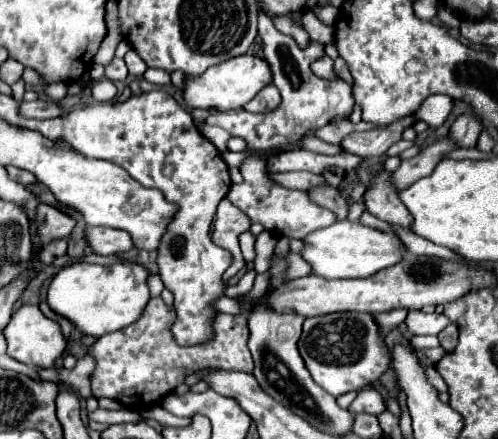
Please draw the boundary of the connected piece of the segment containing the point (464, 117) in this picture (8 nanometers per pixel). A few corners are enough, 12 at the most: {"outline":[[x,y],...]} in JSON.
{"outline":[[466,112],[454,120],[450,138],[476,146],[482,122]]}

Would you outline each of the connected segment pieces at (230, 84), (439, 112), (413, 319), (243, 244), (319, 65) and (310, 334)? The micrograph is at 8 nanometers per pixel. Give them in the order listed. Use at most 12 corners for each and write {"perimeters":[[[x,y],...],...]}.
{"perimeters":[[[244,54],[186,76],[192,108],[238,110],[272,82],[268,62]],[[446,94],[428,96],[414,116],[430,128],[444,124],[452,110]],[[410,310],[412,334],[438,334],[450,324],[444,314]],[[252,232],[240,236],[240,248],[246,262],[256,258]],[[328,56],[312,64],[312,72],[326,80],[338,78]],[[374,316],[306,318],[300,356],[334,398],[390,366]]]}

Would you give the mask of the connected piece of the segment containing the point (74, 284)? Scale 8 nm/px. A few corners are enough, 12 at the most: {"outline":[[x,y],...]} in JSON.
{"outline":[[126,260],[76,262],[48,304],[88,336],[136,322],[150,270]]}

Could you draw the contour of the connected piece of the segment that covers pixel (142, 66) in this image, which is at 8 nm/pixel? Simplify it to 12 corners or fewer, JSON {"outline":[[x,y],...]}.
{"outline":[[132,48],[124,60],[132,76],[146,72],[146,62]]}

